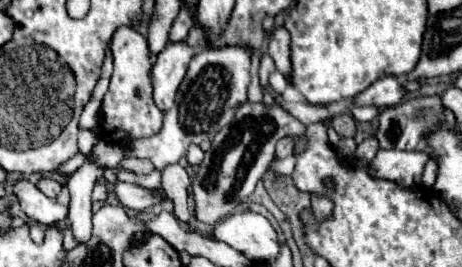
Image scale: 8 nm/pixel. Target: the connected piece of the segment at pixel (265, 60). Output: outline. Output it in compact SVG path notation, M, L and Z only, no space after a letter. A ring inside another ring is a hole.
M263 54L263 56L261 56L261 70L259 70L261 86L267 86L267 84L269 84L269 82L267 82L267 76L269 76L273 70L275 70L275 64L273 64L271 56L269 56L269 54Z

